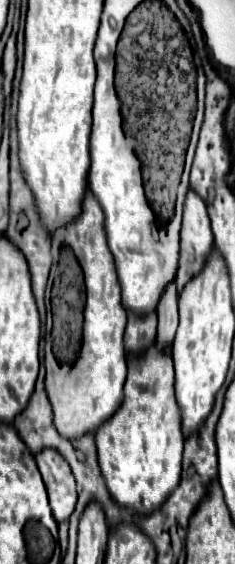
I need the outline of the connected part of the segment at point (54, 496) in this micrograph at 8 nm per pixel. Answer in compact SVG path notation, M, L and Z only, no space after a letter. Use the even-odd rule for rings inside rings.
M50 447L38 451L34 457L48 489L54 519L56 521L68 519L76 505L76 481L70 465L56 449Z

